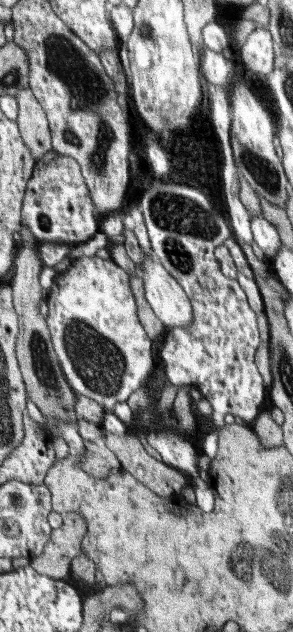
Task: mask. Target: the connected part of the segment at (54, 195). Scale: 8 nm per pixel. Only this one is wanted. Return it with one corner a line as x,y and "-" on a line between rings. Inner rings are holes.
51,149
37,160
24,194
23,218
21,222
29,227
39,242
72,245
91,240
97,234
100,223
96,206
75,158

